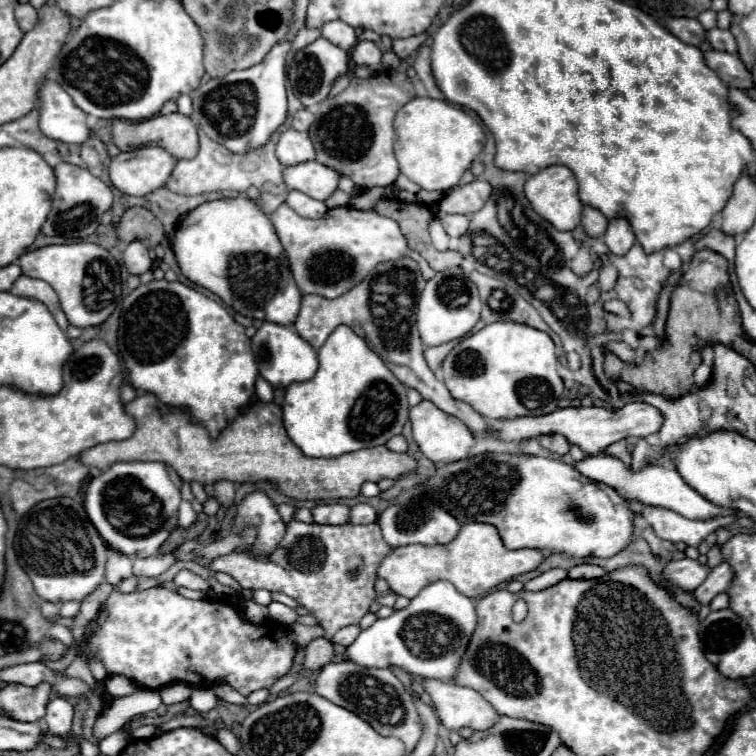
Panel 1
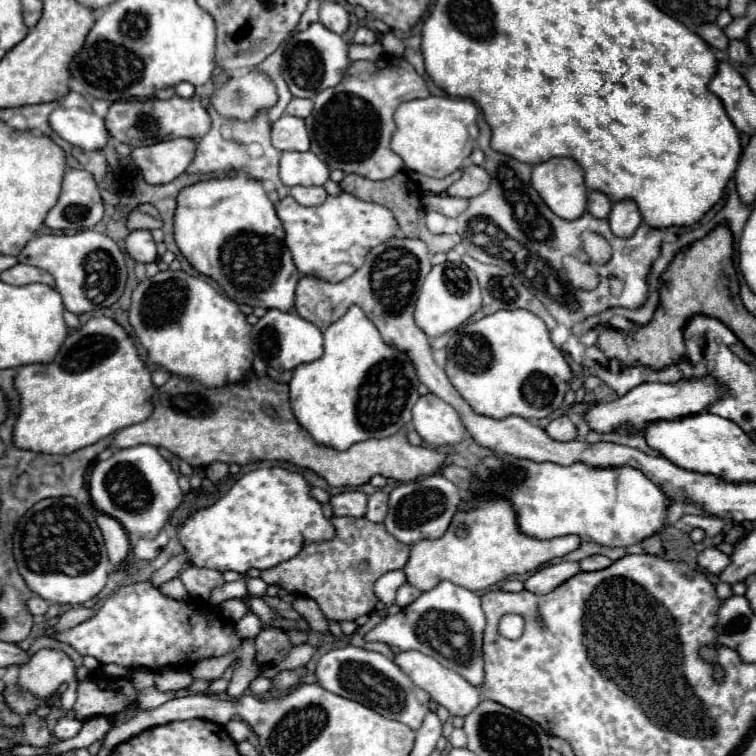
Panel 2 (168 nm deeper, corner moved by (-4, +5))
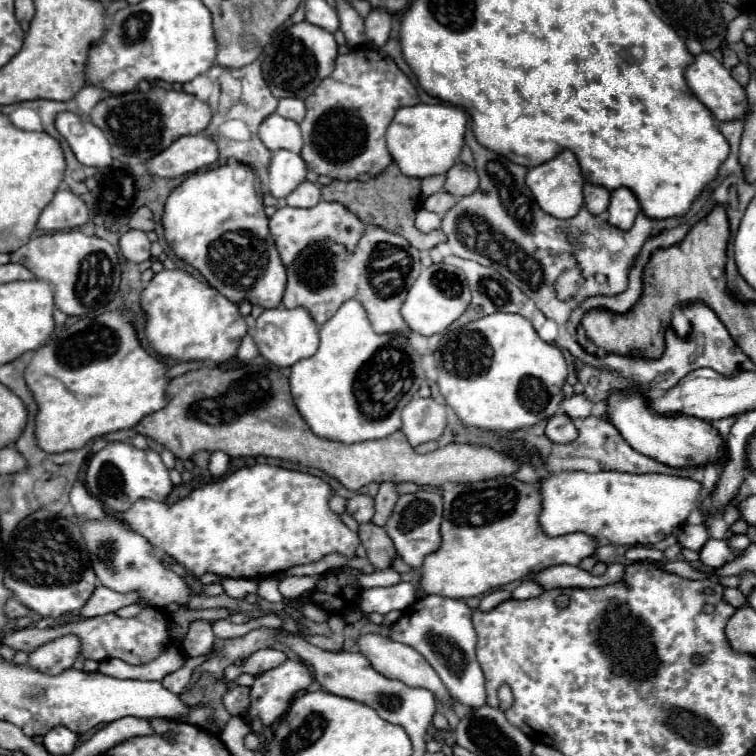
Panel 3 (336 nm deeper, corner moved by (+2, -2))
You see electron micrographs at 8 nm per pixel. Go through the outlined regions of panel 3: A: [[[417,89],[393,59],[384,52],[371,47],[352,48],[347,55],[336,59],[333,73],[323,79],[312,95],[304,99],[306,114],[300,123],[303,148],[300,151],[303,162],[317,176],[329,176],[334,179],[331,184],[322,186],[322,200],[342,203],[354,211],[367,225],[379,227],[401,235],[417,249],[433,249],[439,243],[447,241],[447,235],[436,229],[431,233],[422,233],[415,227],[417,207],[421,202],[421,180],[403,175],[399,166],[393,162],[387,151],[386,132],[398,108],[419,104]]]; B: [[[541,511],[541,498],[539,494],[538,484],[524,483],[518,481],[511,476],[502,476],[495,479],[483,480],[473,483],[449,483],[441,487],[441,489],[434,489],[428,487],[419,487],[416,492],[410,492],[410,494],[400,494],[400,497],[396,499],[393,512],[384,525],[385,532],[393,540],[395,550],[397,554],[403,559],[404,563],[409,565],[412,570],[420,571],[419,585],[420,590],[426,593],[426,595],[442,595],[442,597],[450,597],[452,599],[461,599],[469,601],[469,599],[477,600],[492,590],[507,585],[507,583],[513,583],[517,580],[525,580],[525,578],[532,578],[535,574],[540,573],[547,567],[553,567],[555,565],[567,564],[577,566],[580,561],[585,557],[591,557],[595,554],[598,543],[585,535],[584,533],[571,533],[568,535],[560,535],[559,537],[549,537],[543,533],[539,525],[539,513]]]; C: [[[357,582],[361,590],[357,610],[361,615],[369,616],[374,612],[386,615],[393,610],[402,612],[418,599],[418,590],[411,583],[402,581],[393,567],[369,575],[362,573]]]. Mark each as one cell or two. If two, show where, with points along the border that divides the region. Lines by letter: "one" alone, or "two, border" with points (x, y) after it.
A: two, border (392, 162), (368, 180), (334, 180)
B: two, border (440, 489), (443, 502), (439, 526), (441, 540), (438, 547), (423, 559), (419, 570)
C: two, border (401, 581), (389, 586), (377, 586), (361, 591)

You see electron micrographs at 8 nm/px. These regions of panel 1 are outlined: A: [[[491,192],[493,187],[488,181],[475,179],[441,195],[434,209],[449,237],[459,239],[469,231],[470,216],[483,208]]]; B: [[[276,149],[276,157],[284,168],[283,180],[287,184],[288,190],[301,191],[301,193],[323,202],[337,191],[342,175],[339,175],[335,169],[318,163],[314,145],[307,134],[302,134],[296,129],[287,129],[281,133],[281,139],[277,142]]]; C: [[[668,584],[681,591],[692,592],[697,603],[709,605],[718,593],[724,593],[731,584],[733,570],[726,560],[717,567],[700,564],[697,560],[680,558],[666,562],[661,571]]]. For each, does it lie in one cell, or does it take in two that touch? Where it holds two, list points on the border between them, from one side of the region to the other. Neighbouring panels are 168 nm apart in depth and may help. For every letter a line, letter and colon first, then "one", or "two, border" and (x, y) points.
A: two, border (437, 213), (449, 212), (469, 216)
B: two, border (315, 160), (307, 160), (283, 167)
C: two, border (710, 568), (706, 577), (691, 591)

